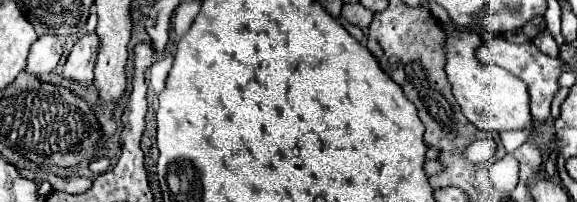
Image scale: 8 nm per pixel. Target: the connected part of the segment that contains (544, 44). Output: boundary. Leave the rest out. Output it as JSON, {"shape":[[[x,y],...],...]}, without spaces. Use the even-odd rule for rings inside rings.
{"shape":[[[547,29],[539,32],[537,36],[533,39],[533,43],[538,47],[538,49],[553,58],[559,56],[559,46],[556,44],[553,36],[549,33]]]}

